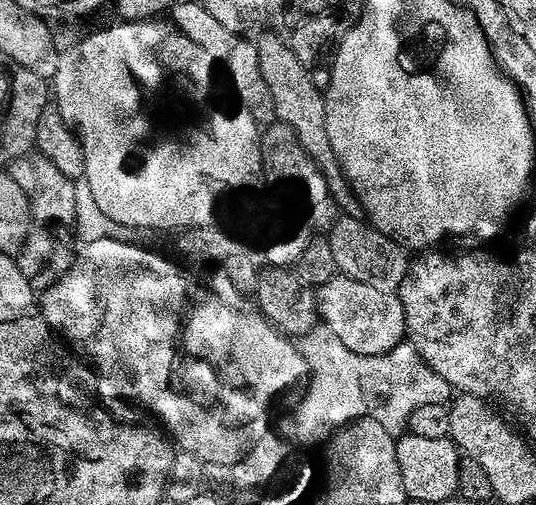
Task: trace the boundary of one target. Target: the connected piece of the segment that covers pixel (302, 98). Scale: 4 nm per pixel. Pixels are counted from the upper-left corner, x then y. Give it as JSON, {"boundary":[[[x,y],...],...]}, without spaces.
{"boundary":[[[266,32],[257,39],[256,45],[260,56],[260,73],[268,83],[268,89],[272,91],[277,121],[288,124],[288,128],[296,132],[296,140],[304,144],[308,156],[316,160],[316,164],[322,169],[322,175],[326,177],[333,205],[338,205],[343,215],[361,215],[362,206],[358,202],[358,197],[354,195],[350,182],[342,172],[342,166],[336,160],[336,152],[332,152],[332,140],[328,140],[326,123],[326,99],[323,91],[318,90],[312,82],[311,67],[300,64],[300,60],[296,60],[290,43],[285,37],[277,38],[276,35]]]}

